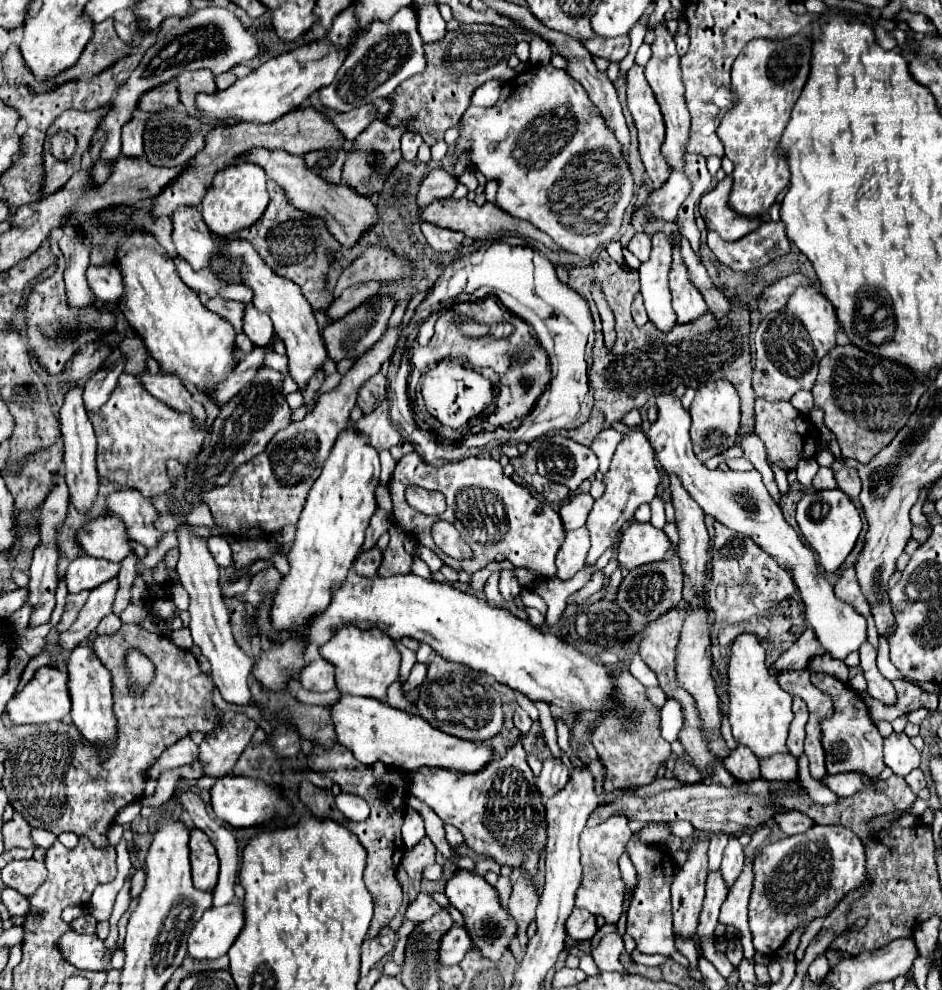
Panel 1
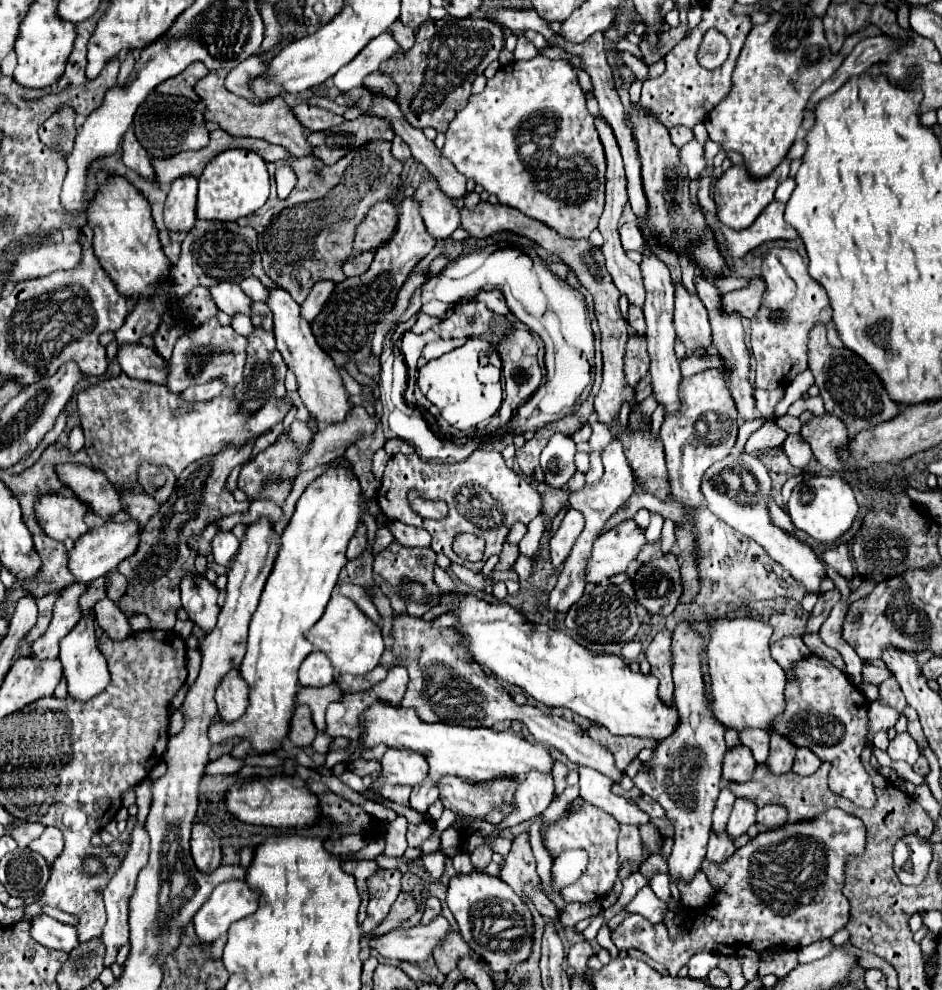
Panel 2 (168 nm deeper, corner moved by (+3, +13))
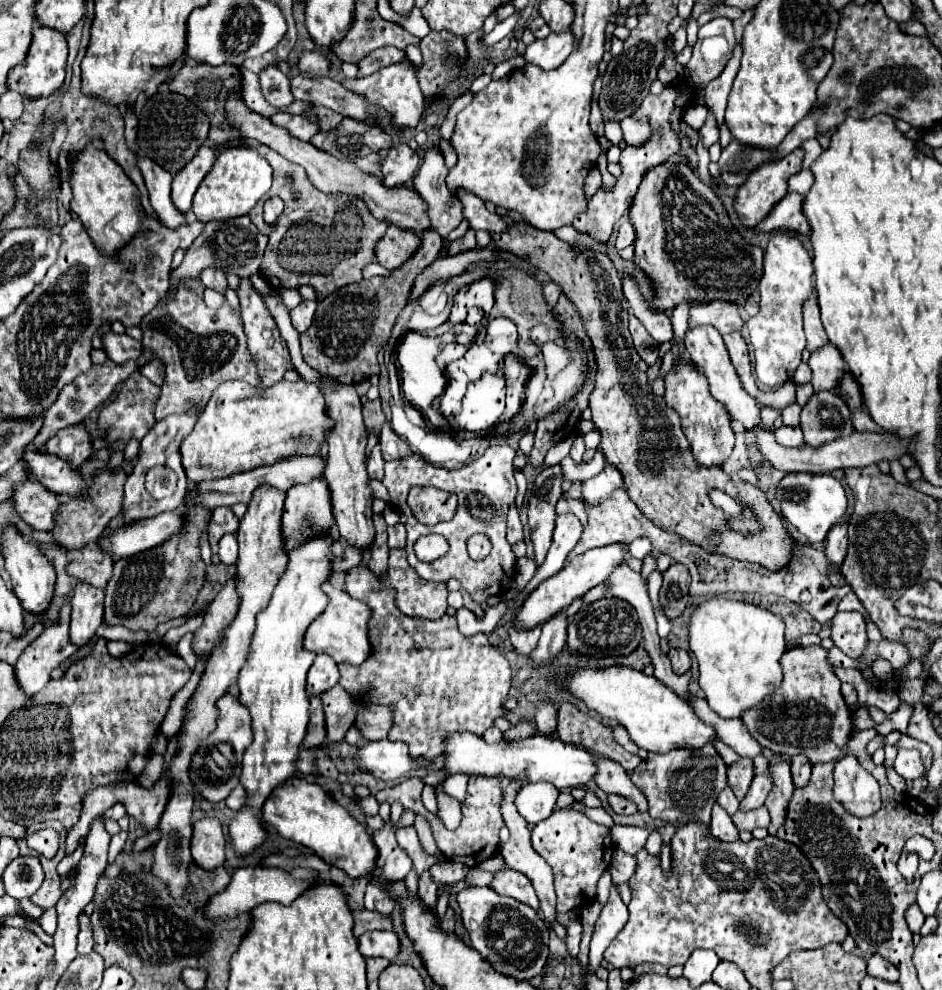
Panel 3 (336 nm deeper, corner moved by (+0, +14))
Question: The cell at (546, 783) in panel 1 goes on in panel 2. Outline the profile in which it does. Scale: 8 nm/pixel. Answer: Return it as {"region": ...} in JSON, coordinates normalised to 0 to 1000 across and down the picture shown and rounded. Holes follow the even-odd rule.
{"region":[[[563,778],[558,788],[552,792],[552,796],[546,802],[548,820],[537,824],[531,832],[531,836],[548,834],[556,828],[563,828],[567,824],[573,824],[582,812],[588,806],[588,786],[584,780]]]}

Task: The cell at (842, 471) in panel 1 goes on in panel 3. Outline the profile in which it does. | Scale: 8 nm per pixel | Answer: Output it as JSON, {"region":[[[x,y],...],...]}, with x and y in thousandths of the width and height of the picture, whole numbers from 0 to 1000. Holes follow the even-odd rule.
{"region":[[[882,395],[863,397],[850,413],[850,433],[855,447],[874,449],[876,445],[906,437],[903,415],[899,407]]]}

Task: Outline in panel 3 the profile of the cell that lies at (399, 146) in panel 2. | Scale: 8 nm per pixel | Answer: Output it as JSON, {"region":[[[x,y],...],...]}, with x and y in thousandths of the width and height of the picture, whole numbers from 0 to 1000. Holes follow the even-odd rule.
{"region":[[[421,144],[413,151],[411,159],[404,163],[407,187],[409,189],[430,187],[434,181],[441,179],[443,171],[445,171],[445,157],[432,144]]]}

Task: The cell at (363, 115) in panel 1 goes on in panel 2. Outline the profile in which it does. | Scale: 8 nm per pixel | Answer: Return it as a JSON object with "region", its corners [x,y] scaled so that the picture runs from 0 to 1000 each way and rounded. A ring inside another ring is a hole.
{"region":[[[318,105],[314,109],[310,109],[314,119],[321,123],[321,127],[329,133],[338,133],[338,131],[348,131],[352,127],[363,125],[367,119],[361,115],[355,115],[352,111],[340,109],[340,107],[329,107],[329,105]]]}

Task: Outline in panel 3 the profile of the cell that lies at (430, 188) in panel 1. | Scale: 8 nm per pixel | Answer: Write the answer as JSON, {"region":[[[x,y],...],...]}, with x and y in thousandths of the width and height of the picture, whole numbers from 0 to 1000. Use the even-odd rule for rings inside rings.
{"region":[[[460,231],[447,239],[447,252],[443,252],[441,260],[421,272],[421,276],[366,288],[366,292],[347,298],[337,308],[330,330],[317,338],[322,363],[326,369],[337,373],[341,379],[349,379],[366,389],[379,389],[394,379],[402,379],[400,357],[411,346],[424,314],[432,308],[441,280],[464,262],[470,249],[468,237]]]}

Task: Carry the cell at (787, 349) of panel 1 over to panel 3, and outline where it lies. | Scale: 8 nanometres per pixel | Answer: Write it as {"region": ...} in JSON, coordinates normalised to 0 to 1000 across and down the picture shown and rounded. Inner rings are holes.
{"region":[[[825,235],[816,241],[812,252],[812,274],[808,282],[808,312],[801,320],[793,324],[795,342],[801,355],[801,375],[810,389],[825,391],[842,383],[846,369],[850,367],[850,357],[855,353],[852,318],[850,310],[859,294],[863,294],[863,262],[846,239],[835,239],[838,235]]]}

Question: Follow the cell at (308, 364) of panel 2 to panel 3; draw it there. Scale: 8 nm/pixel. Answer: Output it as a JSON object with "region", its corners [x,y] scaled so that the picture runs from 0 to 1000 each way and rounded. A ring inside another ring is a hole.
{"region":[[[360,385],[358,393],[345,395],[345,407],[347,407],[347,417],[356,423],[356,431],[349,435],[347,447],[349,447],[349,468],[345,472],[343,482],[349,488],[351,494],[351,504],[354,504],[354,522],[356,522],[356,530],[362,538],[362,542],[379,553],[379,555],[387,555],[392,551],[396,551],[398,546],[398,532],[396,532],[396,516],[394,516],[394,508],[396,508],[396,496],[392,492],[392,480],[387,476],[387,452],[390,452],[390,431],[385,427],[383,421],[383,405],[381,399],[377,397],[377,391],[368,391],[362,389]]]}

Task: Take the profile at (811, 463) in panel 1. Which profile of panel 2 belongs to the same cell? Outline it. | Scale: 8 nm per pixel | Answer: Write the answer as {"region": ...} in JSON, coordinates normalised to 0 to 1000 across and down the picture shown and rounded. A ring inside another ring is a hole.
{"region":[[[839,438],[839,440],[832,444],[830,453],[832,453],[832,457],[837,459],[841,471],[845,471],[845,473],[849,473],[849,475],[856,473],[860,465],[864,465],[864,459],[862,459],[862,455],[860,455],[860,448],[858,448],[849,438]]]}

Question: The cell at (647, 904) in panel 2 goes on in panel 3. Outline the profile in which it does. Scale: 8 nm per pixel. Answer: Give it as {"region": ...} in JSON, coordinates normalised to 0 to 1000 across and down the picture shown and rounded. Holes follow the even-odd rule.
{"region":[[[651,892],[644,914],[640,916],[640,920],[638,920],[632,932],[632,942],[630,942],[630,948],[627,948],[627,963],[625,963],[627,981],[632,981],[638,975],[640,961],[651,951],[651,946],[659,940],[659,936],[666,930],[666,924],[668,924],[666,914],[659,910],[659,906],[655,902],[655,894]]]}

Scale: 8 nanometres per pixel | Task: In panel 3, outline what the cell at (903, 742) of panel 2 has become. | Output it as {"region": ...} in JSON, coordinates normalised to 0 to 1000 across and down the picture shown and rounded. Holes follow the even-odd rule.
{"region":[[[956,757],[952,761],[952,767],[950,767],[950,779],[961,785],[961,787],[976,787],[978,783],[982,783],[982,775],[978,771],[978,765],[971,757],[963,759],[963,757]]]}

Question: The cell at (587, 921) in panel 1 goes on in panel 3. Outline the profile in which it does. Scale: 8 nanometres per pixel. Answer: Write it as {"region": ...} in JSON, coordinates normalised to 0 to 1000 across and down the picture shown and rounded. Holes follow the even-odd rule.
{"region":[[[545,878],[530,880],[525,882],[519,896],[530,904],[545,906],[566,918],[572,918],[572,910],[570,910],[570,904],[566,902],[566,894],[562,894],[562,888],[557,888],[555,882],[549,882]]]}

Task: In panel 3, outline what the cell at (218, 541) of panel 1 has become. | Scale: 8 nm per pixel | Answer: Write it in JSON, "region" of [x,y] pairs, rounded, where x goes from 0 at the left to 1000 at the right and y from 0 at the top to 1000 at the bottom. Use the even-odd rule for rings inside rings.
{"region":[[[237,540],[235,544],[232,544],[232,565],[235,565],[235,569],[239,569],[239,571],[249,571],[252,569],[252,563],[254,563],[254,559],[252,559],[252,542],[249,540]]]}

